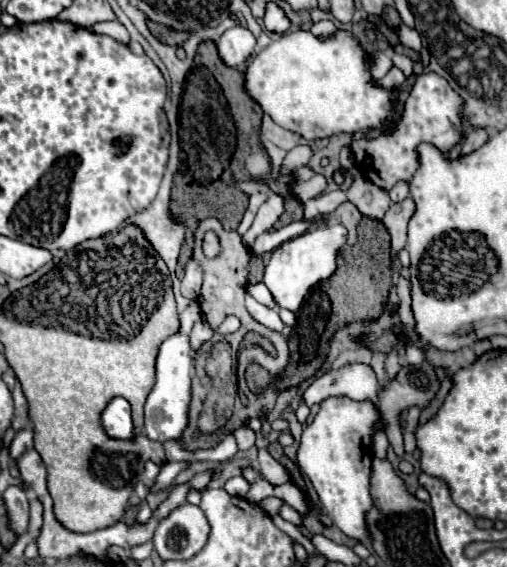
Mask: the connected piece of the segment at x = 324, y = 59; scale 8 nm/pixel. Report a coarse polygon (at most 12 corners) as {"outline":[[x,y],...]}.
{"outline":[[351,31],[283,33],[247,91],[307,141],[395,129]]}

